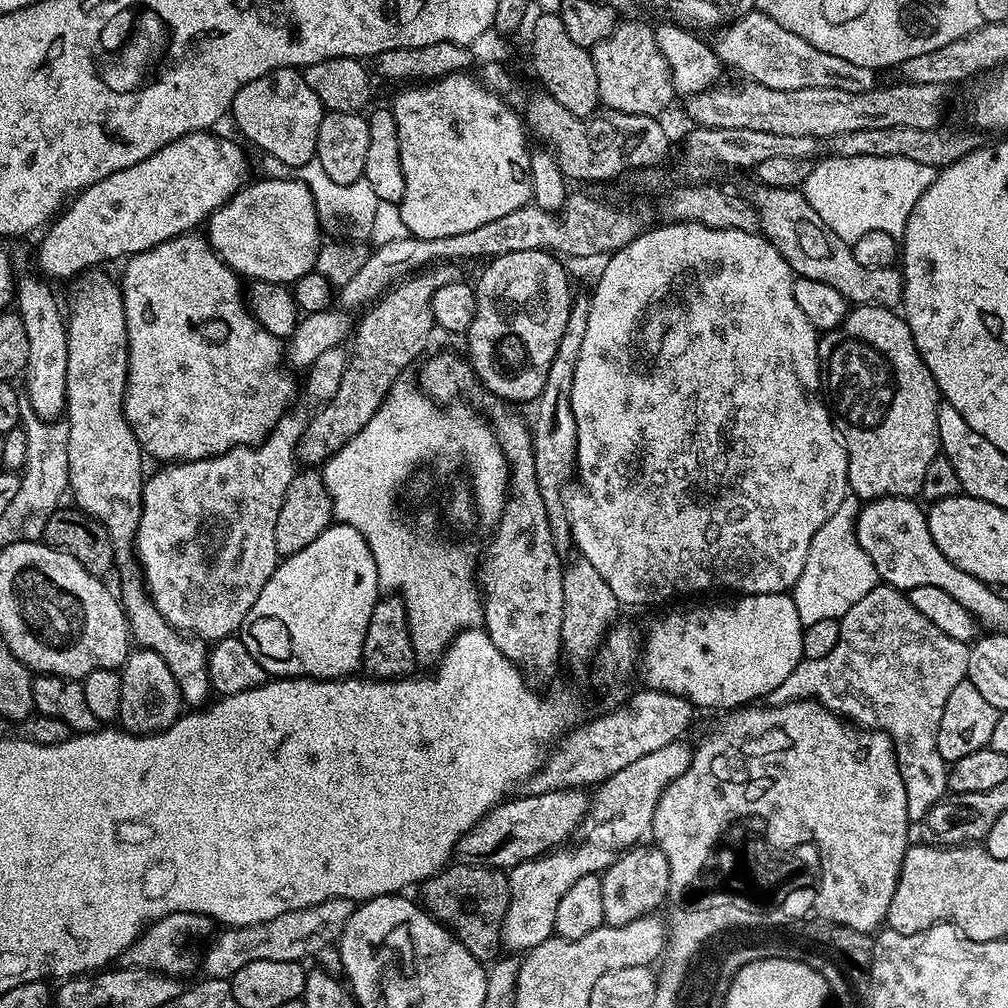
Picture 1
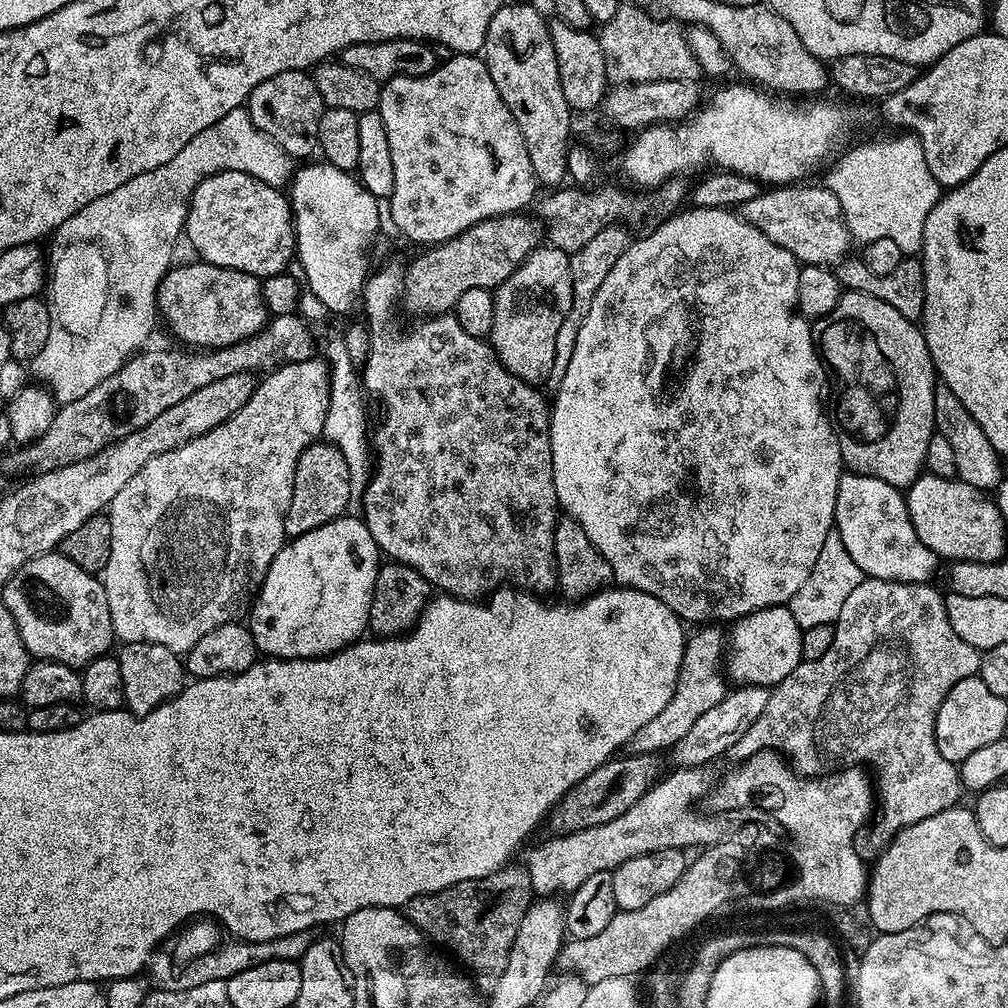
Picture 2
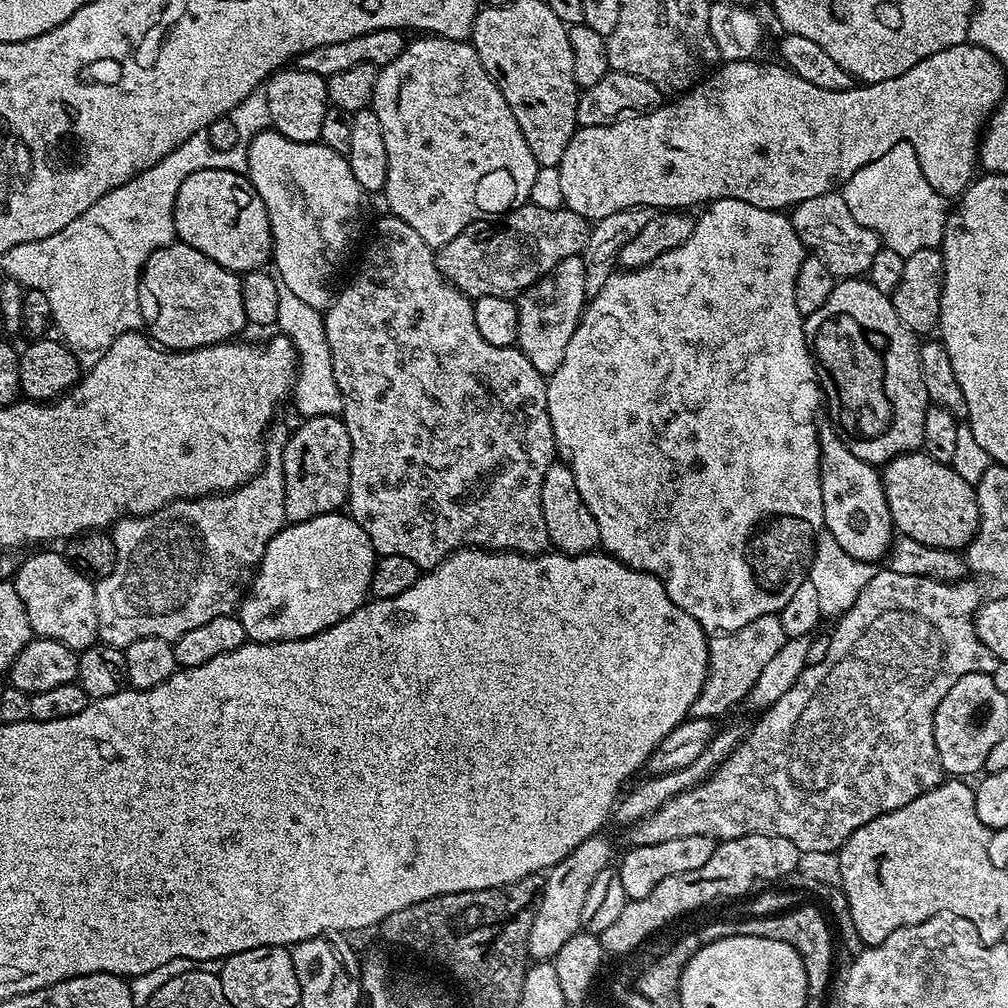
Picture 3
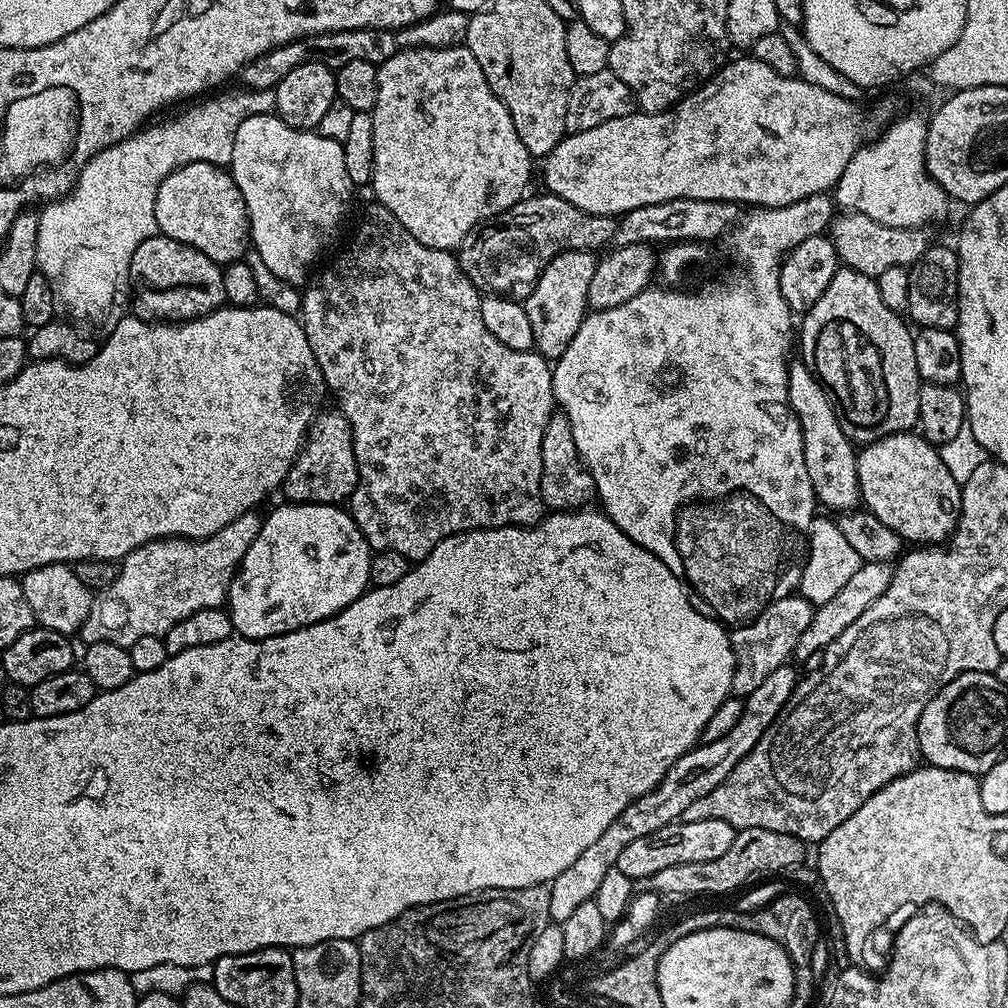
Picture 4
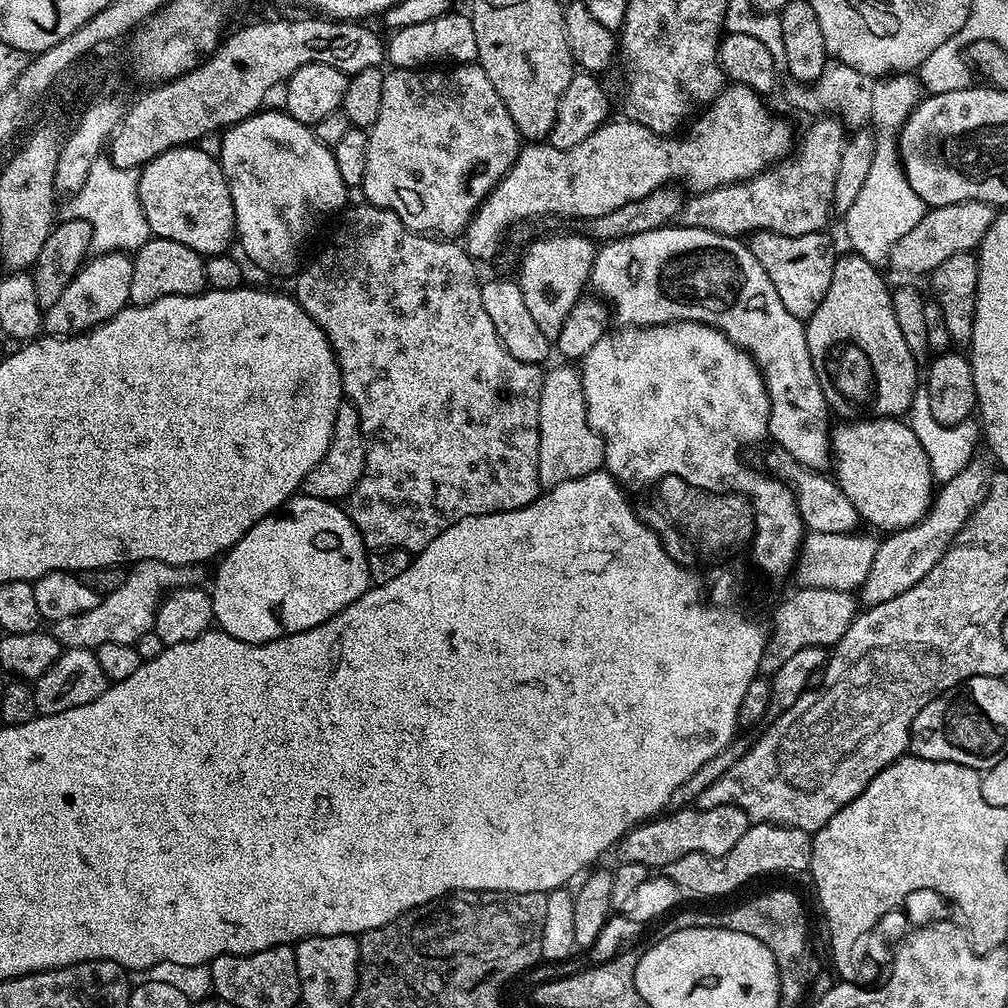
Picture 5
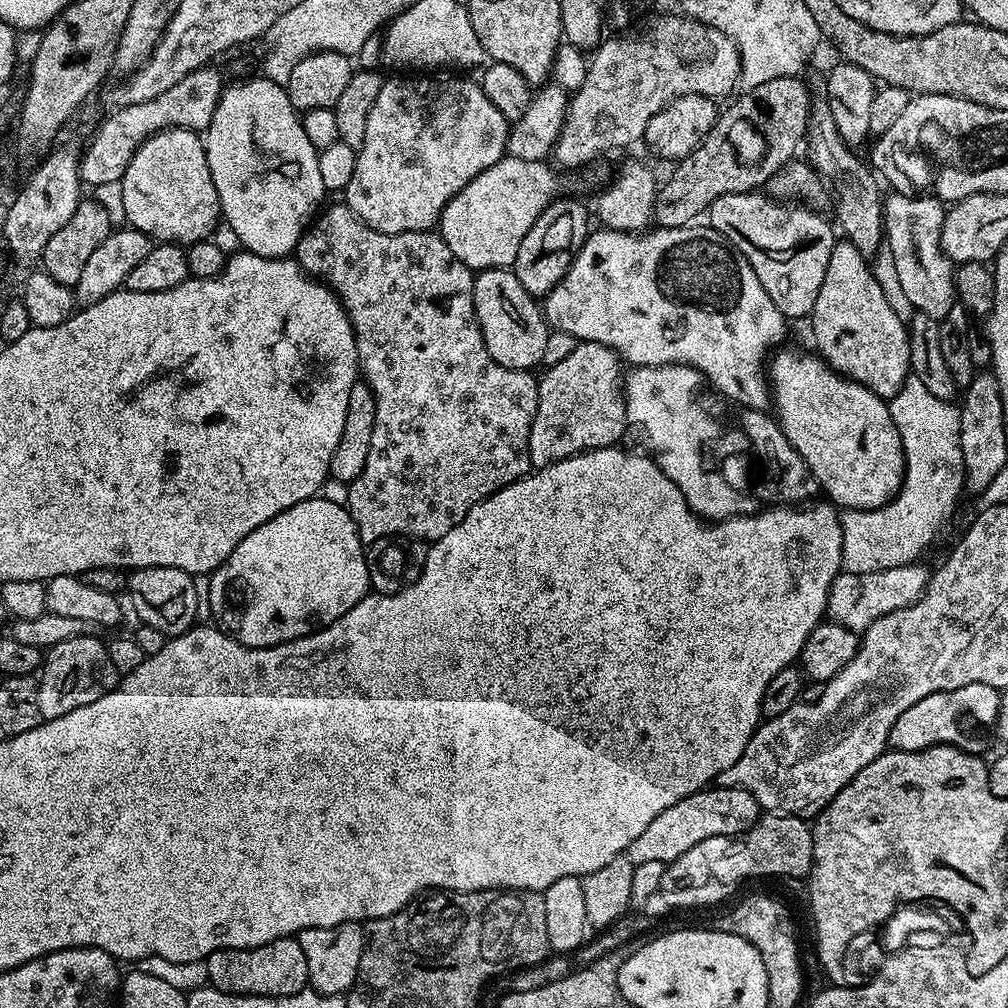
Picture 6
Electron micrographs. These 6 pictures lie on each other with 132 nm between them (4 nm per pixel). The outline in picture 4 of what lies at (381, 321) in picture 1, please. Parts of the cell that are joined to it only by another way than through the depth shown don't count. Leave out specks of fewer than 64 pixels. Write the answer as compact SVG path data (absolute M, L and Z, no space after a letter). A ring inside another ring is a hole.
M529 195L510 206L510 210L483 220L470 230L470 234L466 234L466 238L462 238L458 249L460 268L481 293L511 293L511 288L519 284L528 286L535 282L544 266L558 254L570 250L596 254L615 241L617 217L590 214L586 210L578 210L578 206L570 206L570 202L562 198L543 195Z

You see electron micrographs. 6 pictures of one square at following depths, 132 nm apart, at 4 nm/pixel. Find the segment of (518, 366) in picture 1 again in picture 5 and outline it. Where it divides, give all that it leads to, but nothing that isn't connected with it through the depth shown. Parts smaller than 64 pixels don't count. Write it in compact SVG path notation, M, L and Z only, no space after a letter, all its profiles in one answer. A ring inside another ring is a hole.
M556 232L553 236L540 236L525 250L524 257L520 260L518 283L530 315L542 334L555 338L562 328L562 322L566 322L566 314L570 314L572 307L582 299L585 291L583 288L587 289L592 279L597 251L591 235L579 236L576 232Z

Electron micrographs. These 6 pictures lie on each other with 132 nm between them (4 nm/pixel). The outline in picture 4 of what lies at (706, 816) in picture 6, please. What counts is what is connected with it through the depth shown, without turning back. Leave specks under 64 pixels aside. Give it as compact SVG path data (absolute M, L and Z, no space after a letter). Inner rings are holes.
M702 818L698 822L686 822L681 819L674 824L662 826L662 830L654 830L654 834L646 834L646 838L638 838L630 842L630 846L618 854L616 868L626 874L633 882L646 882L658 870L666 870L666 866L682 866L694 862L714 862L734 846L737 828L730 822L722 822L722 818Z

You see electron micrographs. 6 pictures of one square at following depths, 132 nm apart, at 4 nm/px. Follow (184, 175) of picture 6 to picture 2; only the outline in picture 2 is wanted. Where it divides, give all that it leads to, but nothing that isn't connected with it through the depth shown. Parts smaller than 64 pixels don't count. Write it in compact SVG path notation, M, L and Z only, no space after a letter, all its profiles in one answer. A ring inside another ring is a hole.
M238 170L215 172L213 176L206 176L202 182L198 182L192 191L192 199L186 205L186 240L187 236L203 263L242 270L261 278L277 276L285 271L296 255L296 226L292 222L289 197L281 189Z

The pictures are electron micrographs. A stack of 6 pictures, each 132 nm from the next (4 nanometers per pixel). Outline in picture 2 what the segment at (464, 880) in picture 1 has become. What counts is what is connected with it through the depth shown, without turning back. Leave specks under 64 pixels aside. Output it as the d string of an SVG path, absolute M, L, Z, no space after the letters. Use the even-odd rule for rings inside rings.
M505 866L494 874L486 874L477 880L458 882L449 888L427 892L418 898L410 898L410 902L402 908L408 921L424 937L433 945L445 944L465 964L463 967L470 973L477 989L484 994L492 993L494 986L498 986L498 982L501 981L502 970L506 970L506 962L510 962L510 946L514 946L514 934L518 934L518 926L522 926L522 918L526 910L534 903L534 893L527 867L512 867Z

